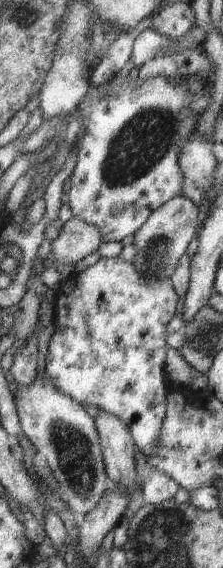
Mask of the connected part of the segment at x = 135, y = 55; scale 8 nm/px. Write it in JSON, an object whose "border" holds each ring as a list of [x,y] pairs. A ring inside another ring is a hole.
{"border":[[[199,27],[191,29],[188,34],[181,35],[177,39],[146,28],[133,43],[133,51],[131,51],[129,60],[133,62],[134,67],[141,68],[147,61],[155,57],[163,57],[203,45],[205,38],[205,30]]]}

